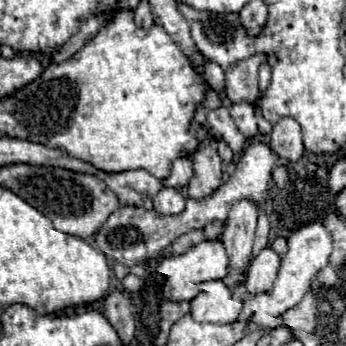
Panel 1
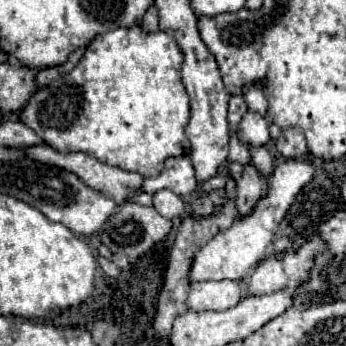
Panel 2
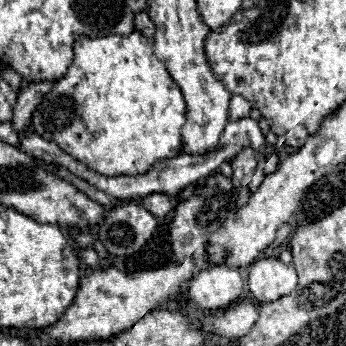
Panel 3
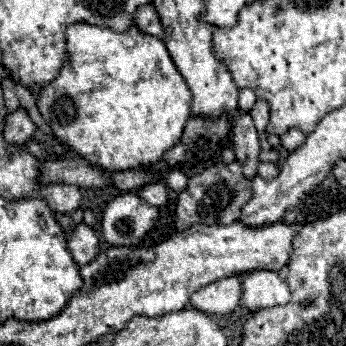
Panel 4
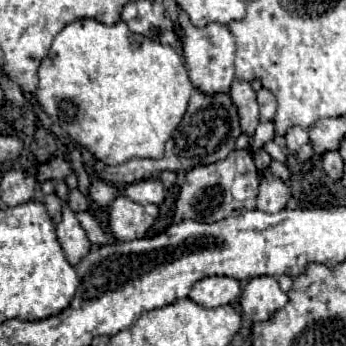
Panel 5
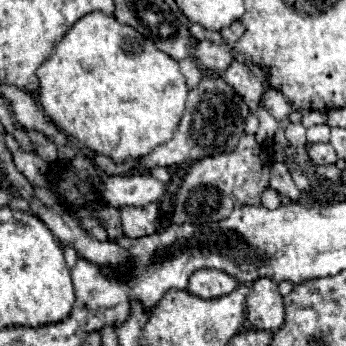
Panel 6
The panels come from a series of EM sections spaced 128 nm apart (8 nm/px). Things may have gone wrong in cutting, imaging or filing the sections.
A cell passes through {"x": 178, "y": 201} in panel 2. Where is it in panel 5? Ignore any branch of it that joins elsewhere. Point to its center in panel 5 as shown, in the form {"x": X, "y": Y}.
{"x": 153, "y": 192}

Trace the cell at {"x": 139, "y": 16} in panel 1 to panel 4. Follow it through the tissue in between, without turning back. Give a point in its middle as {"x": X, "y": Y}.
{"x": 147, "y": 19}

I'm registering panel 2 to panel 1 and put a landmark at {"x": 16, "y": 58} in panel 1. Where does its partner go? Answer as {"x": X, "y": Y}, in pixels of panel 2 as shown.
{"x": 23, "y": 60}

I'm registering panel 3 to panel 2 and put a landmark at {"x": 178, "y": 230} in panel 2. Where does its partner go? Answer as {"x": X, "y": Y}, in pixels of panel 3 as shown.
{"x": 174, "y": 235}

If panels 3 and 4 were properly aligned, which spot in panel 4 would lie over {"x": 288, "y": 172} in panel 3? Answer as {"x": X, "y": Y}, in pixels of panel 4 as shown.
{"x": 284, "y": 177}

